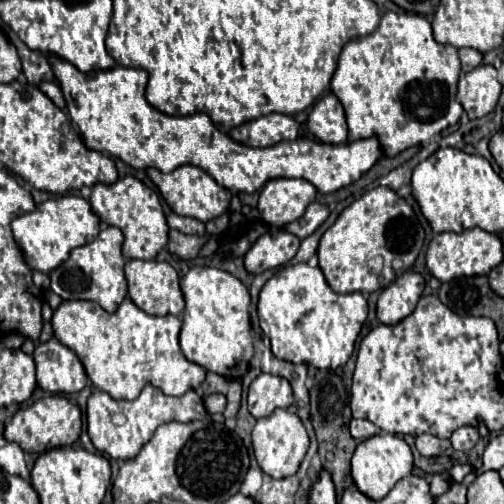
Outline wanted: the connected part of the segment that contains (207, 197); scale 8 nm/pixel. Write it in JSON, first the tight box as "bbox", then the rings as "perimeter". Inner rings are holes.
{"bbox":[146,166,232,222],"perimeter":[[[180,166],[174,172],[168,172],[168,174],[164,174],[156,168],[148,168],[146,174],[156,184],[156,188],[160,190],[164,202],[172,208],[172,212],[176,212],[180,216],[190,216],[190,218],[196,218],[200,222],[208,222],[208,220],[224,214],[230,206],[232,192],[218,186],[216,180],[212,180],[212,176],[208,176],[198,166]]]}

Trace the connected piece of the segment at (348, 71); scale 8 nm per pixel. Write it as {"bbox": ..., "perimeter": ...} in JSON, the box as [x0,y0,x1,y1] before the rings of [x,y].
{"bbox":[332,12,464,158],"perimeter":[[[386,12],[376,32],[352,38],[340,52],[336,72],[332,76],[332,94],[340,100],[348,122],[348,142],[376,136],[386,158],[398,156],[412,146],[428,146],[430,140],[444,128],[454,126],[464,112],[456,102],[456,84],[460,78],[458,50],[448,44],[438,44],[432,36],[430,22],[420,14]]]}

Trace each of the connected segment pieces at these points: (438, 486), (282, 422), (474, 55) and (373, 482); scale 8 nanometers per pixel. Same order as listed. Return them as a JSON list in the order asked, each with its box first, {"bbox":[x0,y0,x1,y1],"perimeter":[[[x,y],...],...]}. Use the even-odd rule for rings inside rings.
[{"bbox":[430,474,450,498],"perimeter":[[[436,474],[430,481],[430,493],[433,497],[438,498],[449,490],[450,485],[447,478],[440,476],[440,474]]]},{"bbox":[252,410,308,478],"perimeter":[[[274,410],[270,416],[260,418],[252,430],[254,456],[264,474],[272,478],[286,478],[296,474],[306,450],[308,450],[308,434],[300,418],[288,410]]]},{"bbox":[460,48,482,72],"perimeter":[[[460,48],[460,60],[462,60],[462,72],[470,72],[472,68],[482,64],[482,54],[472,48]]]},{"bbox":[350,434,414,500],"perimeter":[[[378,434],[368,440],[362,440],[356,446],[352,462],[350,462],[350,472],[352,472],[354,486],[360,492],[364,492],[372,500],[382,500],[400,478],[404,478],[412,472],[412,468],[414,468],[412,462],[414,462],[412,450],[402,438],[398,438],[394,434]]]}]

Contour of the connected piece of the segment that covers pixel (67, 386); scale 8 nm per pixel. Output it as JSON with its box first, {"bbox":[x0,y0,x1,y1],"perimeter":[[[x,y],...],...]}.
{"bbox":[34,338,86,394],"perimeter":[[[56,338],[38,344],[34,354],[38,386],[52,394],[76,394],[86,386],[86,372],[78,356]]]}

